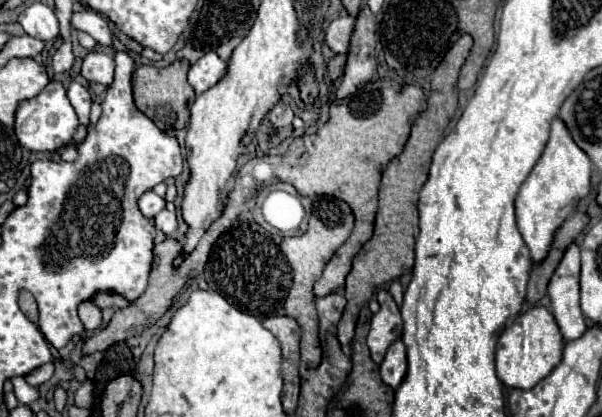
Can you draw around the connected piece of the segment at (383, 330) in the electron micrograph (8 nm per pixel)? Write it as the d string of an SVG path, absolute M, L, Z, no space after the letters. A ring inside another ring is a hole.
M381 290L377 294L377 300L381 304L381 310L371 318L371 330L367 336L367 346L371 350L371 358L375 364L379 364L393 340L401 336L403 322L397 304L389 296L387 290Z

